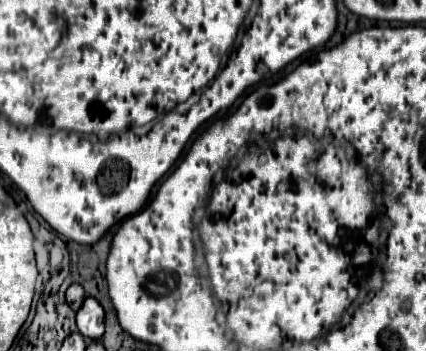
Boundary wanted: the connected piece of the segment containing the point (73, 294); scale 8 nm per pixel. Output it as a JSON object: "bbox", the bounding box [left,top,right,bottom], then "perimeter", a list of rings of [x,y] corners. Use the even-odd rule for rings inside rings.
{"bbox":[67,285,85,311],"perimeter":[[[71,285],[67,289],[67,303],[73,311],[79,311],[79,307],[83,305],[83,299],[85,299],[85,293],[83,293],[81,285]]]}

